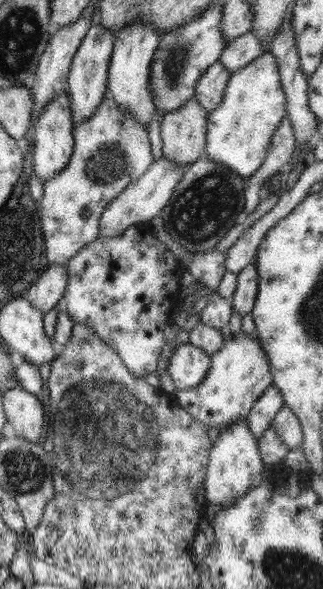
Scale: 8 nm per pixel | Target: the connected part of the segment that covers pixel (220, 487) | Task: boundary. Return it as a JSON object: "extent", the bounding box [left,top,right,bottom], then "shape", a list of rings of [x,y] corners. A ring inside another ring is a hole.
{"extent":[205,420,265,508],"shape":[[[247,420],[231,422],[223,428],[216,442],[210,449],[209,461],[205,476],[205,497],[209,504],[216,504],[216,508],[225,508],[236,503],[236,499],[244,496],[249,488],[260,481],[265,464],[258,450],[258,439],[250,433]]]}

